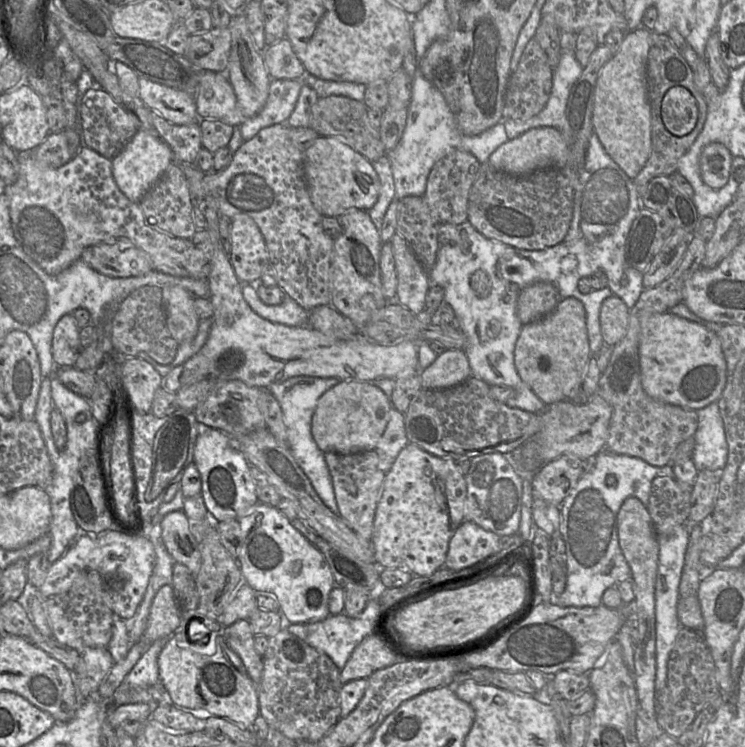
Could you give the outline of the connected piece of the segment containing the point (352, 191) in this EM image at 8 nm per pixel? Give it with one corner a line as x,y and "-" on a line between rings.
317,137
303,153
303,167
310,199
322,216
339,217
351,209
368,211
378,199
380,182
372,163
335,137

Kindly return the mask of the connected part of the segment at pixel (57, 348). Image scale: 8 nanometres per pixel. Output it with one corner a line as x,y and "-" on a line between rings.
73,314
60,318
53,332
52,357
56,368
72,368
81,352
80,328

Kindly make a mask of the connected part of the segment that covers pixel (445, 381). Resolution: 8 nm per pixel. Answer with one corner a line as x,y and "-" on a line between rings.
446,349
427,368
419,371
422,389
444,389
456,386
471,376
463,349

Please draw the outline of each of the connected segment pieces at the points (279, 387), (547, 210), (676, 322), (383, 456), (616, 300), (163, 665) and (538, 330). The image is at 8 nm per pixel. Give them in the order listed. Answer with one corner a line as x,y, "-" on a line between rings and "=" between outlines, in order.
307,376
291,377
281,383
273,384
267,389
272,393
280,405
284,424
287,430
287,445
296,462
303,470
315,492
322,502
335,514
339,515
331,475
322,452
311,434
312,415
318,399
327,390
338,384
336,378
319,378
=
598,45
570,89
563,123
558,127
568,146
567,161
563,167
537,169
527,175
516,176
496,169
489,162
481,164
468,196
468,221
483,236
525,250
543,250
564,240
573,217
575,187
584,168
589,138
593,133
592,112
598,73
613,55
607,45
=
671,312
655,313
642,322
639,362
642,387
648,396
695,411
717,402
727,381
727,364
718,335
=
392,407
389,411
389,421
385,431
375,447
379,457
379,468
384,473
392,468
398,454
408,443
404,414
=
618,296
606,298
600,309
600,328
603,341
614,347
626,335
629,325
630,309
=
188,619
185,626
180,624
178,630
167,638
158,657
160,681
168,691
174,705
195,710
205,709
212,715
227,718
243,728
251,729
255,719
260,715
257,685
248,675
241,658
228,647
223,635
216,638
210,633
207,643
201,643
207,635
204,634
199,642
195,641
199,644
212,645
212,640
216,639
216,652
213,655
202,655
191,650
189,628
192,621
193,619
=
574,297
561,299
549,314
523,325
514,350
518,375
546,405
569,400
581,389
591,357
585,308

